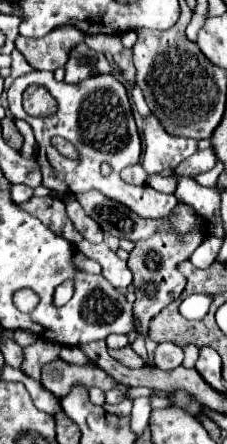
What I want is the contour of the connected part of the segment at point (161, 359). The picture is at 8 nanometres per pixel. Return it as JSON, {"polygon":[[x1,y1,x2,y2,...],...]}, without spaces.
{"polygon":[[165,342,155,348,155,366,159,370,173,370,183,362,183,350,177,344]]}

